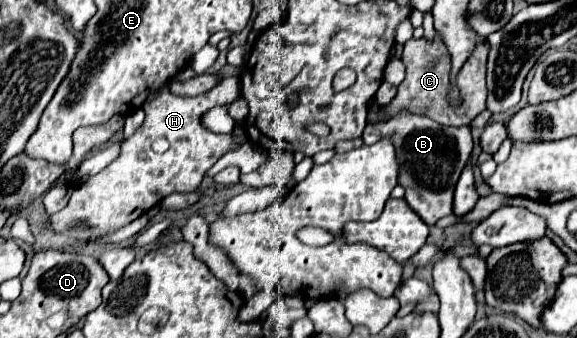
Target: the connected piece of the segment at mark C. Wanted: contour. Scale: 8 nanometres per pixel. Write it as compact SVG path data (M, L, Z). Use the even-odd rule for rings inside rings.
M436 32L432 40L426 40L424 36L410 38L404 44L404 54L402 54L402 62L406 66L406 78L398 86L398 92L392 98L392 102L380 108L380 114L386 118L392 118L392 116L408 110L410 114L426 114L428 118L432 118L444 126L468 126L480 112L486 110L486 80L484 80L486 54L488 54L488 44L482 36L478 36L474 52L470 54L470 58L464 62L464 66L456 74L456 78L454 78L456 82L452 82L450 54L448 54L448 48L444 46L444 40L440 38L440 34ZM454 84L458 84L458 96L460 96L460 102L456 102L456 104L450 102L450 90Z

